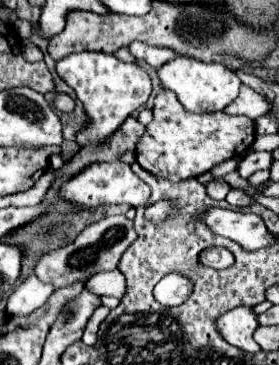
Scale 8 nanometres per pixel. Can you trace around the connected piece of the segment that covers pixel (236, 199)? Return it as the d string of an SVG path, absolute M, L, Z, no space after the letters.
M231 190L225 198L231 206L247 206L247 204L253 204L253 200L243 192L243 190Z

